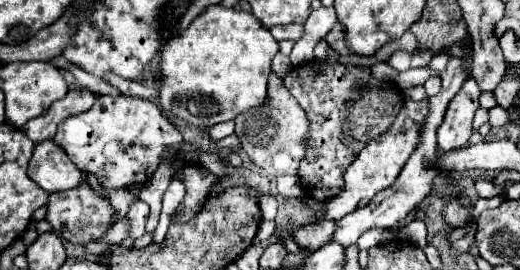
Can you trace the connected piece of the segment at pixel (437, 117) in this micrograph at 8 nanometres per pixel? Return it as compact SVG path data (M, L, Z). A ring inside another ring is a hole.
M451 57L449 65L445 71L441 71L441 79L443 79L443 87L441 87L441 93L435 95L435 97L429 97L429 103L431 103L431 113L427 115L427 121L423 125L423 131L421 131L421 143L417 147L417 151L409 157L409 161L405 163L405 167L401 169L401 175L397 177L397 183L393 183L393 187L381 191L379 195L375 195L367 207L363 209L355 209L353 213L345 215L345 219L339 219L337 221L337 231L333 233L333 239L331 241L337 241L341 243L343 247L349 247L349 245L355 245L357 239L377 227L377 229L387 229L387 227L395 227L397 223L401 223L431 191L431 185L433 185L433 179L437 175L437 171L431 171L431 169L425 169L425 161L429 159L435 159L435 155L439 153L437 149L437 141L435 141L435 133L437 133L437 127L441 125L443 121L443 115L445 115L445 109L447 109L447 103L453 99L453 95L461 89L461 85L465 83L467 75L461 71L461 57Z

